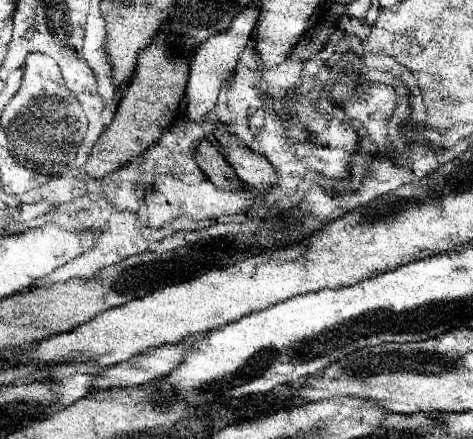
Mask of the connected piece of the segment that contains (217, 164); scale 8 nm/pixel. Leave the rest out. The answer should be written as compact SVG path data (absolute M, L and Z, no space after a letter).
M201 139L193 157L197 159L197 165L201 167L201 171L205 173L205 177L209 177L213 185L221 189L233 189L233 187L237 189L243 185L239 177L235 175L233 167L225 161L221 151L213 143L205 143L205 139Z

